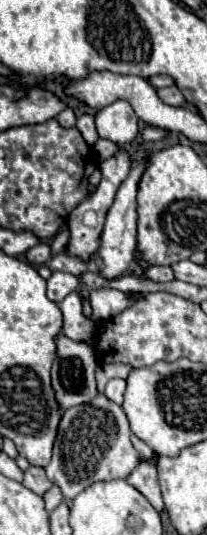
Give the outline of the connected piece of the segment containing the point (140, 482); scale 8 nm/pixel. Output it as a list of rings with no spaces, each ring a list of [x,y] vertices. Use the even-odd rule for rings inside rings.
[[[132,436],[132,444],[134,444],[136,452],[142,456],[142,462],[136,466],[136,470],[126,480],[138,492],[142,492],[148,498],[148,502],[160,512],[164,508],[164,502],[162,502],[162,494],[160,494],[160,484],[156,478],[156,454],[146,442],[142,442],[136,436]]]

